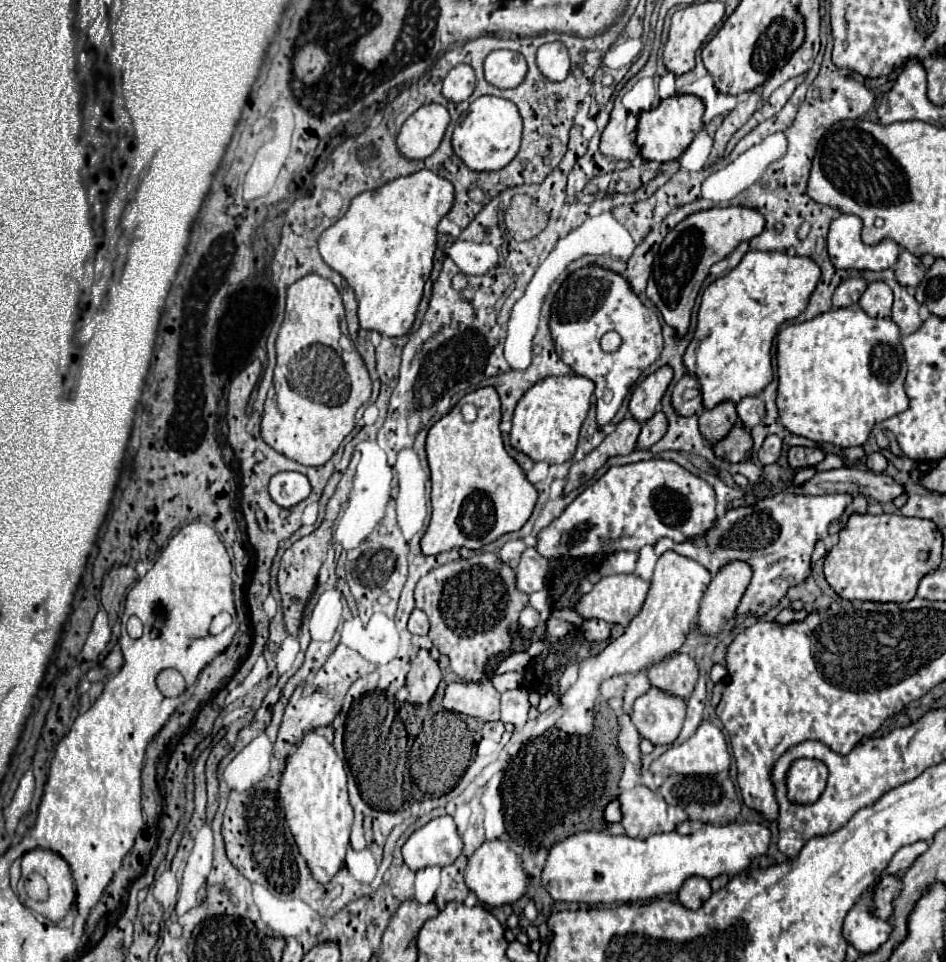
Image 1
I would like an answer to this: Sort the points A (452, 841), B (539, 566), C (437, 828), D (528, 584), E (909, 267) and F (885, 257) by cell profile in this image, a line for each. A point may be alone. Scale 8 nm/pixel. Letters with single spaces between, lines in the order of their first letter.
A C
B D
E
F

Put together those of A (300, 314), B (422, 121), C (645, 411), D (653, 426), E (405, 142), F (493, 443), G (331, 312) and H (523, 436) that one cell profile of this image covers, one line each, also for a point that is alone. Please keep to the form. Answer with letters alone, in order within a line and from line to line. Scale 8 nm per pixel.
A G
B E
C
D
F
H

